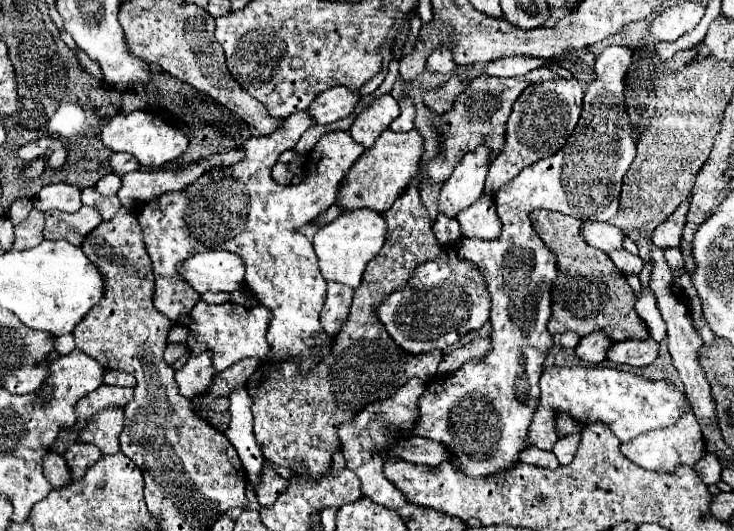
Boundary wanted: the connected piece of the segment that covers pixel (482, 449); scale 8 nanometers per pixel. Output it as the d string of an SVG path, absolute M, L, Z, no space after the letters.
M606 47L604 53L596 59L596 81L586 87L584 95L584 111L574 129L574 135L568 137L568 143L554 153L552 157L540 159L538 163L522 169L498 195L494 195L496 213L502 221L502 233L498 239L460 239L458 255L476 263L476 267L484 273L486 285L492 297L490 311L490 351L482 361L470 359L462 369L454 375L434 375L426 383L426 391L418 399L420 417L410 431L410 435L420 435L432 441L438 441L450 453L450 459L462 473L470 477L488 477L498 475L518 463L518 455L526 449L526 435L530 427L530 419L534 419L534 411L538 409L540 387L538 379L542 375L542 363L552 347L552 337L546 331L546 323L550 317L550 283L556 281L558 269L554 255L542 245L542 239L532 229L528 213L534 209L550 209L566 215L572 215L580 221L610 221L618 213L618 197L622 177L632 165L636 157L636 139L632 137L630 121L624 107L624 79L626 71L632 63L632 49L628 47Z

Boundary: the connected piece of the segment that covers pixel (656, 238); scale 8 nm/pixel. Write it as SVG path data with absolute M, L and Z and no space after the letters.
M688 201L680 203L680 207L652 231L652 243L660 249L678 247L682 239L682 229L686 223L686 213L688 213Z

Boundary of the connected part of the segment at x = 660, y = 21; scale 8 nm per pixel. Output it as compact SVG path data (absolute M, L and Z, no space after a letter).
M682 1L680 5L666 9L654 19L646 41L676 41L680 35L698 25L704 11L706 7L698 1Z

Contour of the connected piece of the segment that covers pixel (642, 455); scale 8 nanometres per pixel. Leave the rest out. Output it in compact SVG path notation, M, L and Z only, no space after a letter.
M688 411L688 413L684 413L680 417L678 425L662 427L662 429L654 429L654 431L642 433L636 439L632 439L630 443L622 443L620 451L622 451L622 455L626 459L630 459L632 463L636 463L636 465L640 465L644 469L670 473L670 471L676 471L676 467L680 467L680 465L694 467L694 463L698 459L702 459L702 455L706 453L706 445L704 445L702 431L700 431L700 425L698 425L694 413Z

